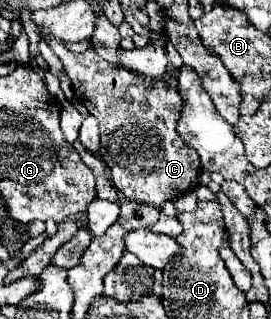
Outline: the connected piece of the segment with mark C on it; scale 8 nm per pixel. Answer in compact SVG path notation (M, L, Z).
M48 38L48 46L62 60L72 82L72 92L100 122L102 162L112 172L112 184L126 198L162 206L198 186L200 158L176 132L182 98L160 78L142 78L124 68L114 68L92 50L72 52L62 42Z

